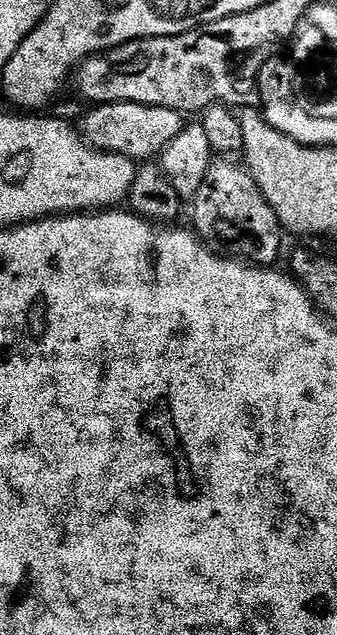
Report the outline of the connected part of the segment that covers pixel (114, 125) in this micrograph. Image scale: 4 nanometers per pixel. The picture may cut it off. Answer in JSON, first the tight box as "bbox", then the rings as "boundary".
{"bbox":[81,102,185,160],"boundary":[[[105,102],[94,107],[95,110],[81,125],[81,133],[90,145],[104,154],[120,154],[132,160],[151,160],[162,155],[163,149],[177,136],[181,136],[185,125],[184,115],[178,110],[164,106],[146,106],[132,102]]]}

